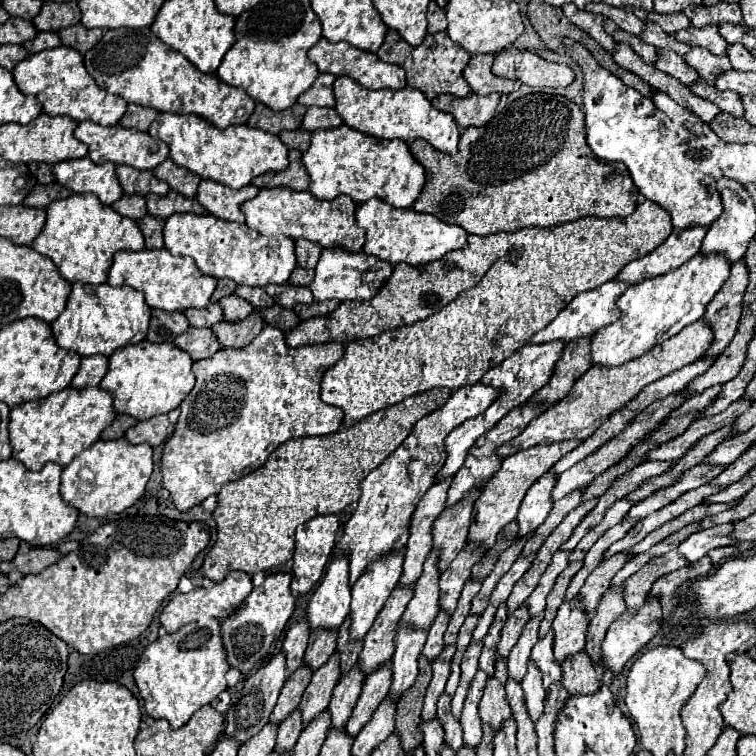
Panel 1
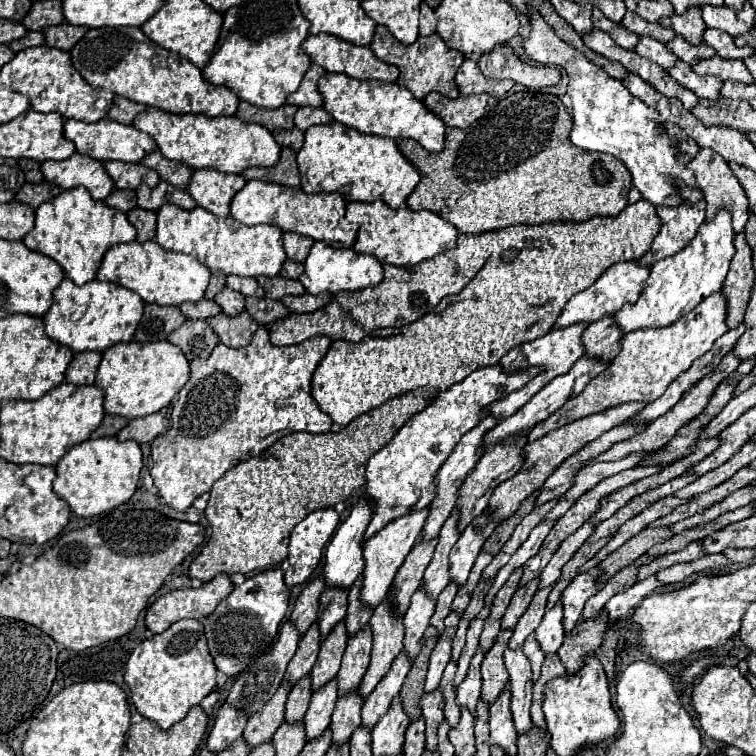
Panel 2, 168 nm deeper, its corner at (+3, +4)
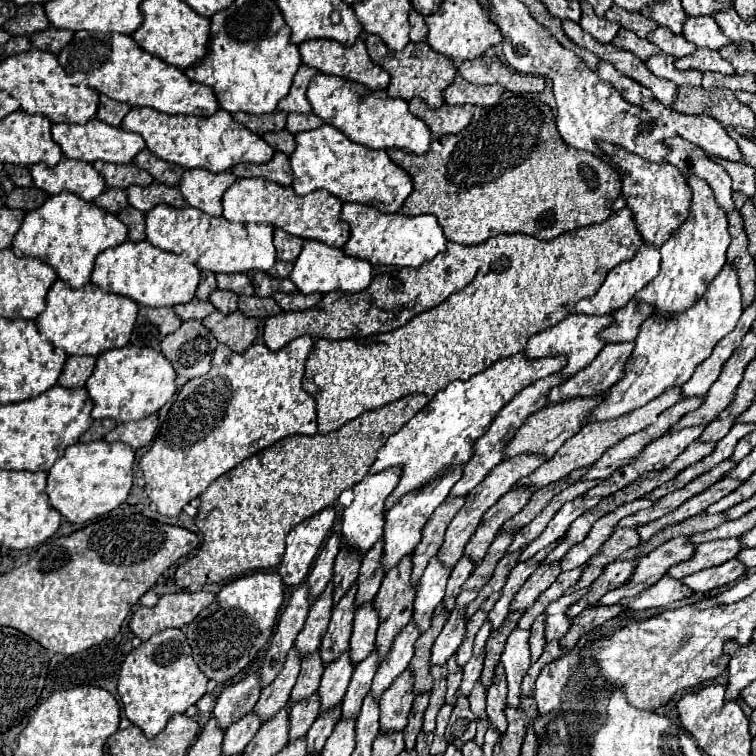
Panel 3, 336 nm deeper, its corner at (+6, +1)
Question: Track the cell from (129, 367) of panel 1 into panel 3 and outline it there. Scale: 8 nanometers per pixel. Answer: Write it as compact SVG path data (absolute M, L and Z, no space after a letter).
M126 345L120 349L104 351L92 375L86 381L86 391L94 403L92 417L94 419L114 419L118 423L124 421L140 421L152 413L156 413L174 393L176 393L176 371L168 359L150 349L150 347L136 347Z

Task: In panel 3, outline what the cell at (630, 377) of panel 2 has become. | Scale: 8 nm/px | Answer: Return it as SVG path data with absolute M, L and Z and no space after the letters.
M726 263L708 285L704 297L700 297L688 311L676 315L676 319L664 319L664 323L656 323L656 319L648 319L642 323L640 333L636 337L636 347L626 363L626 375L612 385L604 403L600 403L590 413L590 421L602 419L616 419L640 405L646 405L650 399L664 393L668 387L684 385L694 369L710 357L716 343L726 337L740 319L742 307L742 293L738 287L738 275L730 263Z

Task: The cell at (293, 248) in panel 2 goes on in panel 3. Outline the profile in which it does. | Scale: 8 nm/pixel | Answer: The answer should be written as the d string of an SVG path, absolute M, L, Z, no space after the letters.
M280 229L274 231L274 247L276 247L278 259L282 259L282 261L292 263L300 255L302 243L304 243L304 239L300 239L300 237L288 235L286 231L280 231Z

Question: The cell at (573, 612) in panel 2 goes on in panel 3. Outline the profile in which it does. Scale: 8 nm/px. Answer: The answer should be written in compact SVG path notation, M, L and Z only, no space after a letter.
M616 561L616 563L610 563L604 573L592 583L590 591L578 601L574 603L570 609L568 609L568 617L576 617L580 611L584 611L586 607L592 607L592 605L598 605L600 597L606 595L608 591L616 589L616 587L622 587L624 583L628 583L628 579L632 577L632 571L636 569L636 563L638 561Z

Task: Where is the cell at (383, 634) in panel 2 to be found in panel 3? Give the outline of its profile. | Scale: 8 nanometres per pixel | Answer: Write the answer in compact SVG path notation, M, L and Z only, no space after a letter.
M412 553L400 559L392 571L382 579L380 591L376 595L376 611L380 615L380 627L376 635L376 651L384 659L392 647L398 631L412 619L412 603L416 597L416 587L412 587Z

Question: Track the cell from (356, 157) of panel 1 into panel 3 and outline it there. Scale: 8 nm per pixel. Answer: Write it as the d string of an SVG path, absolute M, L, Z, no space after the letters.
M322 125L314 131L296 135L296 151L290 155L294 171L292 189L298 195L308 195L316 189L326 189L342 201L354 201L378 207L382 213L398 213L406 197L412 193L410 175L390 161L384 149L368 149L356 145L332 125Z

